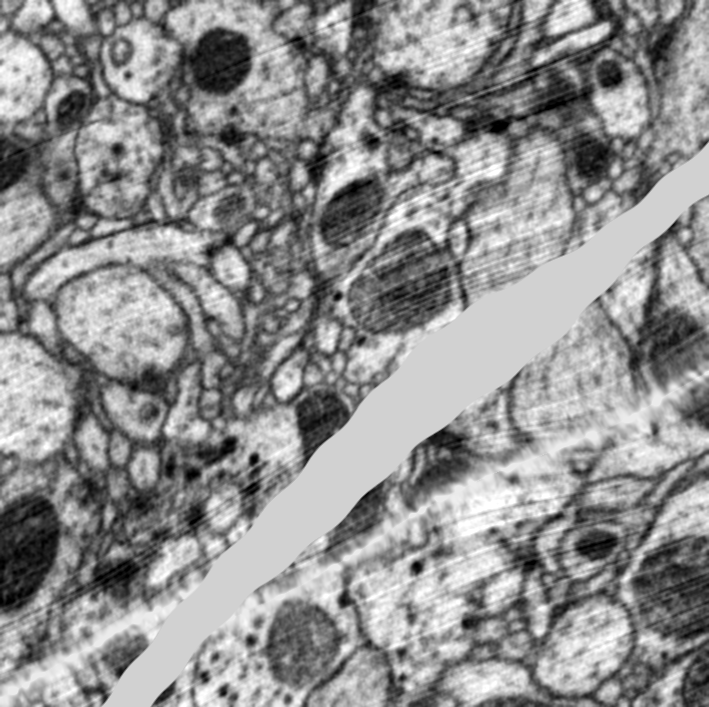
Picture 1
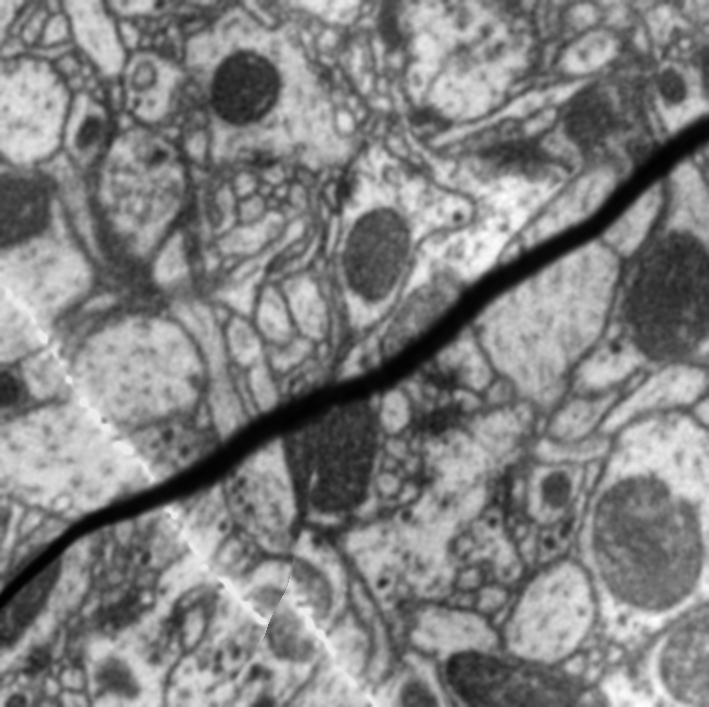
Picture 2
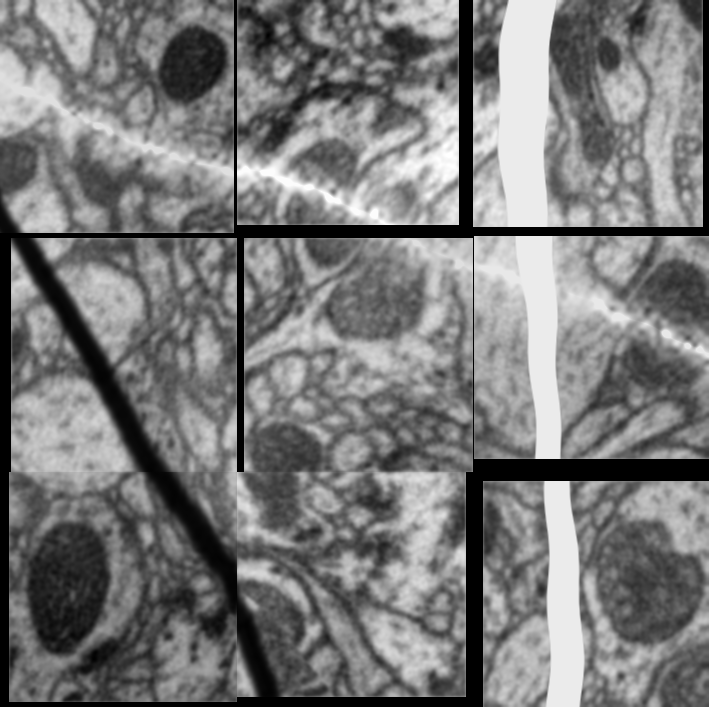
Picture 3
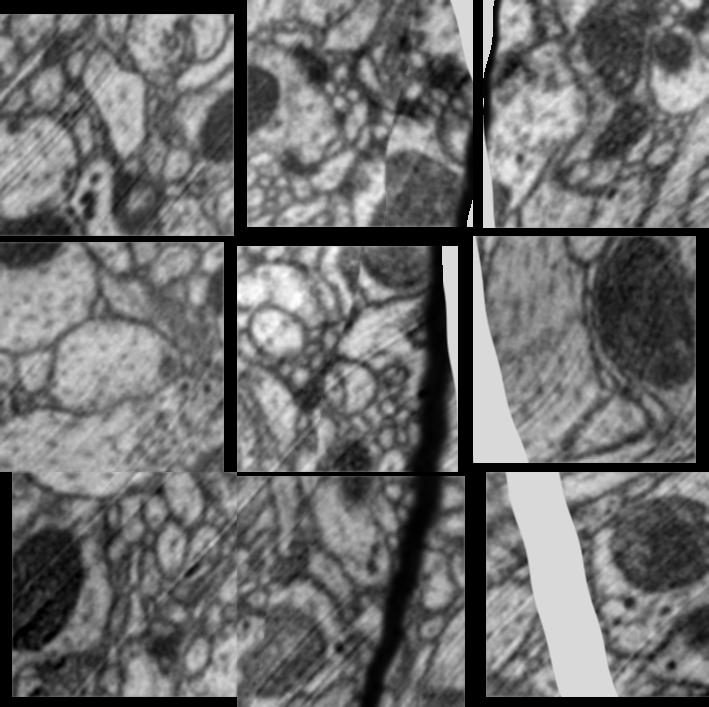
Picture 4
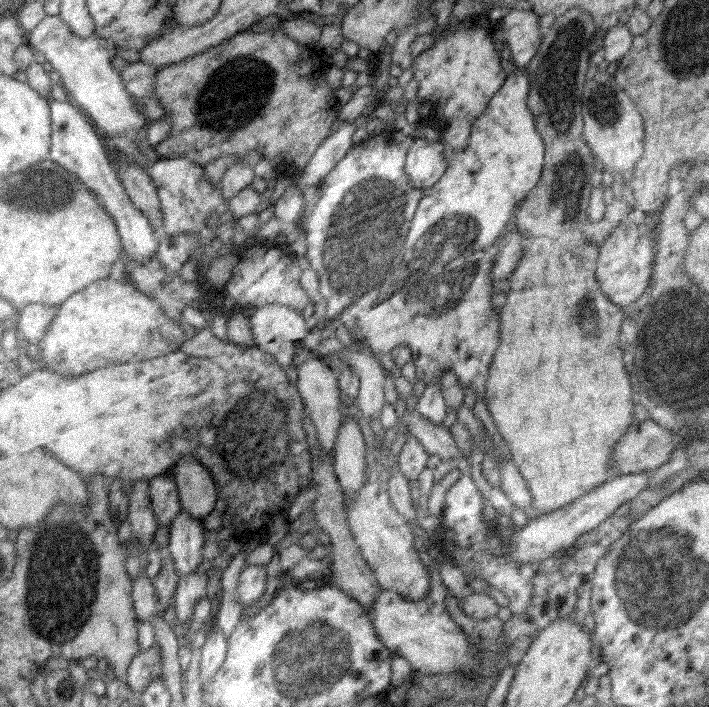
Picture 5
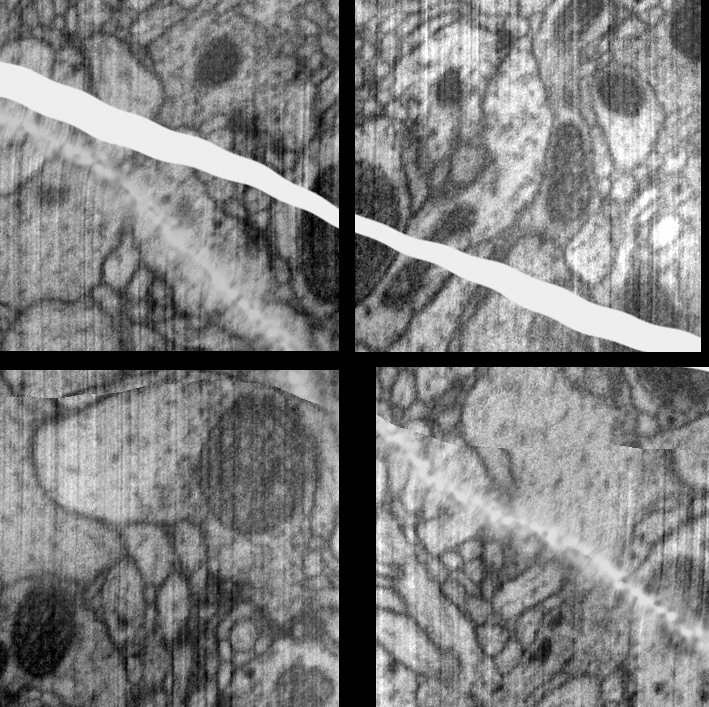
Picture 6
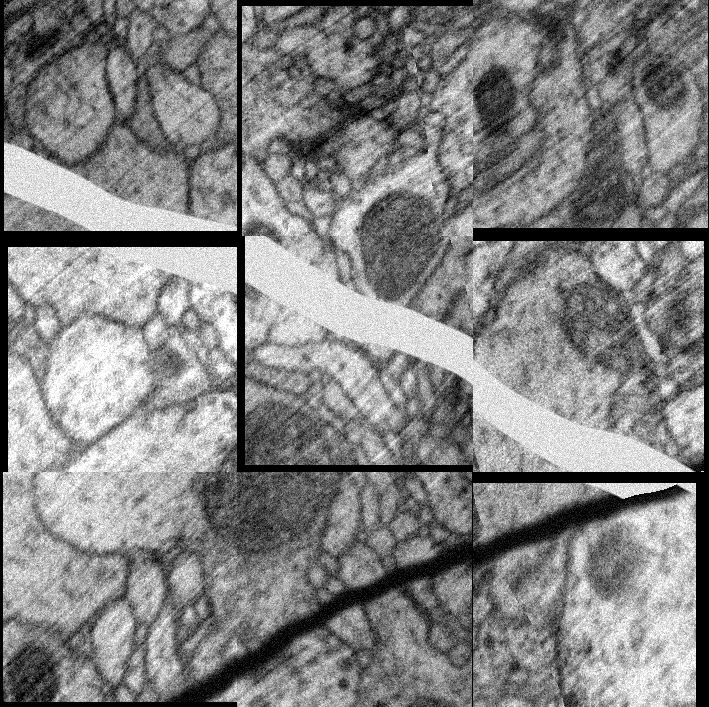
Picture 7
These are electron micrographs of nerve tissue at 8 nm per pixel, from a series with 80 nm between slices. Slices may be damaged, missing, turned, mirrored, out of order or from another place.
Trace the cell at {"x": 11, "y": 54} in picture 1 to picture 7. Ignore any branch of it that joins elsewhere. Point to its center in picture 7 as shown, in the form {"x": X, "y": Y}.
{"x": 72, "y": 108}

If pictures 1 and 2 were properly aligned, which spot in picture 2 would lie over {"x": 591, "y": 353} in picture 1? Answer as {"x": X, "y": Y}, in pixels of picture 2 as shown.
{"x": 570, "y": 271}

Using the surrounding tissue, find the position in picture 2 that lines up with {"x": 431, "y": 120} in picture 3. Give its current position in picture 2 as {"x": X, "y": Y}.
{"x": 472, "y": 205}

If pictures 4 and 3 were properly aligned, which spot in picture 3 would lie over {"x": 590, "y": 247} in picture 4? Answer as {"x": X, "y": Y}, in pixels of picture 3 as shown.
{"x": 619, "y": 271}

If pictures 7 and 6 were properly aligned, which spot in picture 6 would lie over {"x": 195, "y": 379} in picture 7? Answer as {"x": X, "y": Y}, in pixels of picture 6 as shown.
{"x": 144, "y": 338}

